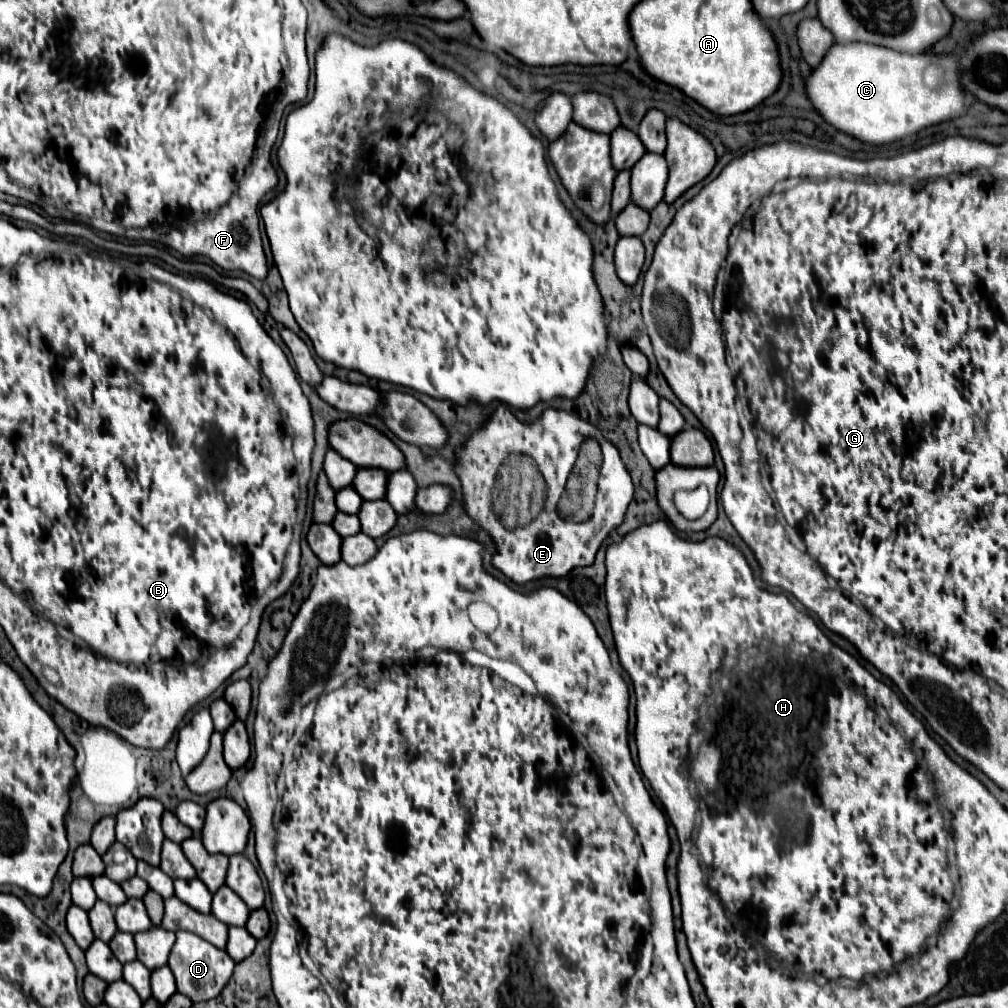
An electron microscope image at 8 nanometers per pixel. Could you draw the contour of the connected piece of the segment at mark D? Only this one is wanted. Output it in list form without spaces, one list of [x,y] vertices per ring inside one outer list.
[[[179,930],[177,942],[171,948],[169,968],[173,970],[173,976],[177,980],[177,992],[189,996],[193,1002],[205,1002],[205,1000],[211,1000],[221,994],[223,986],[229,982],[229,978],[233,974],[235,962],[231,960],[231,956],[225,950],[215,948],[211,942],[203,940],[201,936]]]

